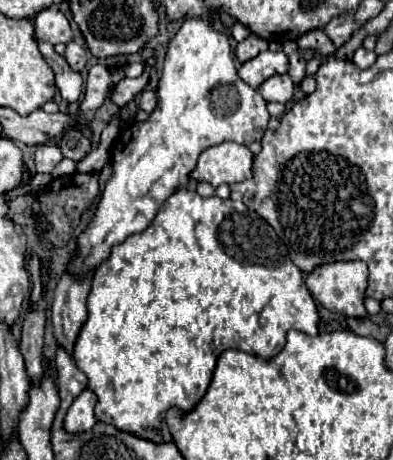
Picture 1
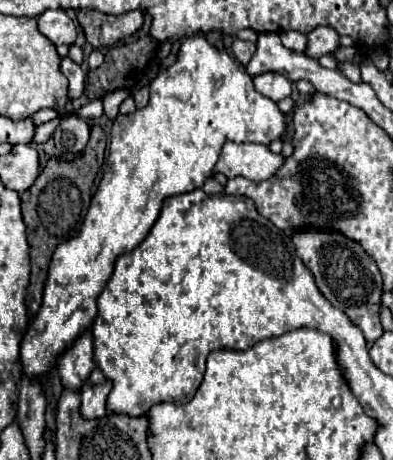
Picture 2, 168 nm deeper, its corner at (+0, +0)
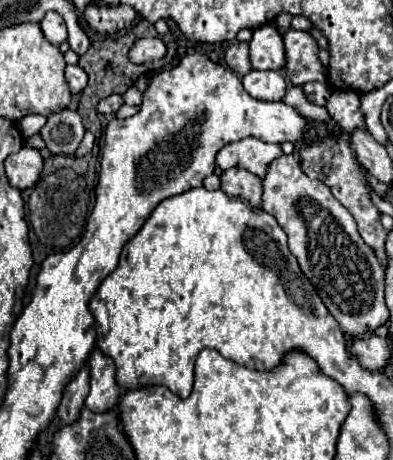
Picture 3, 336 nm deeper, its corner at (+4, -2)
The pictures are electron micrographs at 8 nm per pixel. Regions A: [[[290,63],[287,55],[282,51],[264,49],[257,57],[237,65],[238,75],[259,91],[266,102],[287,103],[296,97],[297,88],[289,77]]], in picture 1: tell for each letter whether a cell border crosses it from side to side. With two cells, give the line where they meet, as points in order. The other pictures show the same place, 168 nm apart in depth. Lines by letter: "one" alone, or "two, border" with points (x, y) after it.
A: two, border (287, 73), (274, 73), (257, 89)

